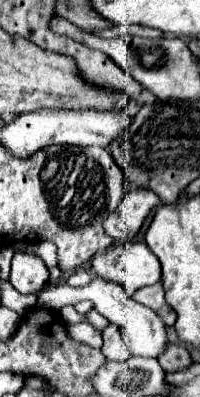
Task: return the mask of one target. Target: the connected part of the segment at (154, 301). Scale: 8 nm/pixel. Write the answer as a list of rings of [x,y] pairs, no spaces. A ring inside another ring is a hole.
[[[156,282],[156,284],[152,284],[152,286],[146,286],[146,288],[140,288],[140,290],[134,294],[134,298],[136,298],[140,304],[152,308],[152,310],[164,320],[164,326],[172,326],[172,324],[176,322],[176,312],[174,312],[174,310],[168,306],[168,302],[164,300],[164,288],[162,288],[160,282]]]

